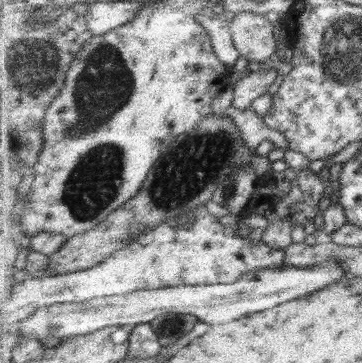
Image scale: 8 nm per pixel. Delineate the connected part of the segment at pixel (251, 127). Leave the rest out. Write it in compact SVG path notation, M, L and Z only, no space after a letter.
M234 111L234 119L238 127L243 133L243 138L247 141L247 144L254 150L262 141L271 141L278 149L284 151L289 148L288 140L280 131L268 127L268 124L264 121L262 115L257 114L254 117L254 123L250 123L250 119L246 115L240 117L239 111Z

